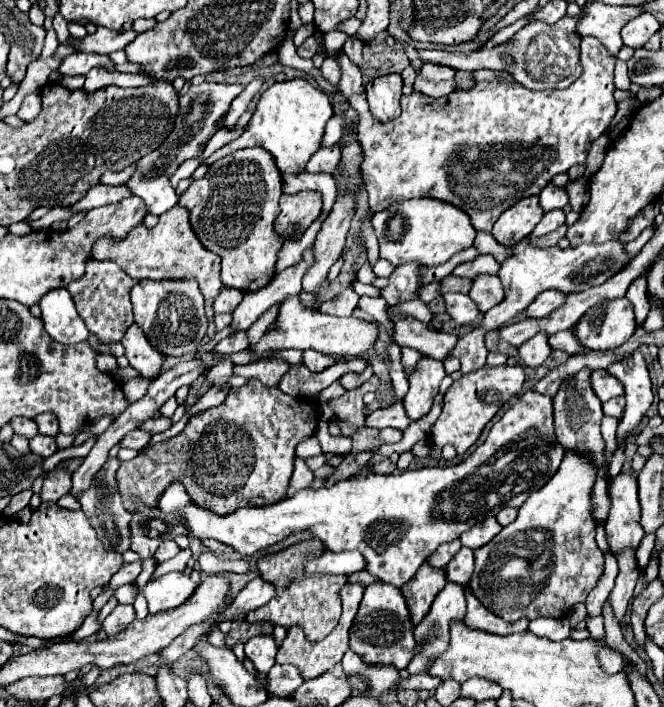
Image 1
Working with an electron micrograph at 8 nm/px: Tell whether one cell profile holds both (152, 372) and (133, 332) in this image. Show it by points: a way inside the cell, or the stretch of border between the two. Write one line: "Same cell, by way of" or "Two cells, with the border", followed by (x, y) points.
Same cell, by way of (153, 362)

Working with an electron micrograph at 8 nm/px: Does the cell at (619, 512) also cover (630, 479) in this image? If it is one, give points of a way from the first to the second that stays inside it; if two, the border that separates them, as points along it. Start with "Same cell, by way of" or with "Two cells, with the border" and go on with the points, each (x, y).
Same cell, by way of (628, 496)

